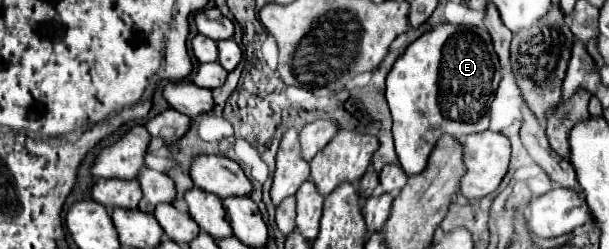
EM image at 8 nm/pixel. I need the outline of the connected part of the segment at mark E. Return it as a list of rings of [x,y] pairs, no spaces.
[[[440,24],[412,42],[386,78],[386,102],[394,118],[392,134],[404,172],[420,174],[442,134],[462,138],[488,130],[488,108],[498,82],[500,62],[490,34],[482,28]]]

